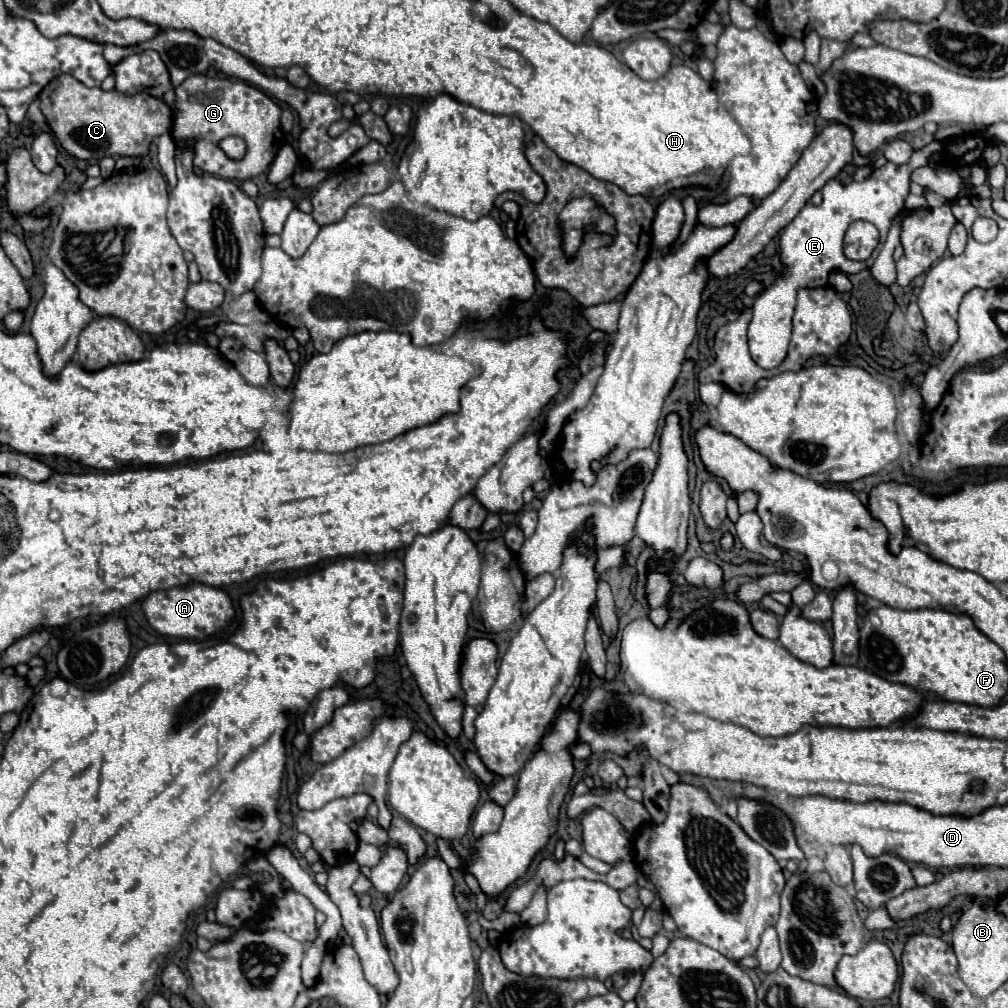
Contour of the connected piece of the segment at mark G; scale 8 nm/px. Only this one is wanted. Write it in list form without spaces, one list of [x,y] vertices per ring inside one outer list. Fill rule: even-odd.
[[[192,75],[176,87],[172,137],[176,145],[182,145],[186,139],[196,139],[194,167],[216,177],[238,181],[266,173],[276,153],[284,145],[284,131],[280,127],[280,107],[264,91],[244,81],[212,79],[206,75]],[[228,135],[238,135],[246,141],[248,151],[242,161],[228,159],[218,147],[218,143]]]

